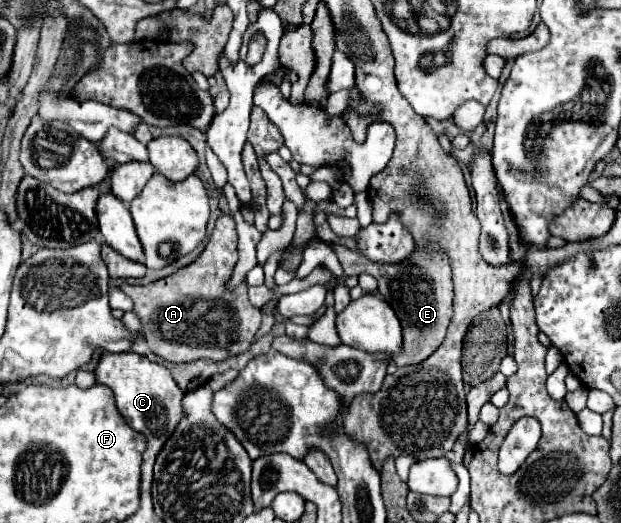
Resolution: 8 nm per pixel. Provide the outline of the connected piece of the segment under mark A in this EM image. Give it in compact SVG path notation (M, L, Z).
M229 215L217 219L213 235L205 247L205 251L187 267L175 271L173 275L149 283L145 287L123 285L121 289L133 299L135 313L143 321L143 335L147 339L149 349L165 361L171 363L189 363L197 359L211 359L211 361L225 361L233 355L239 355L249 349L257 329L262 321L262 311L253 307L247 299L247 289L237 289L233 293L225 293L225 283L229 281L233 267L237 263L237 229L235 221Z

